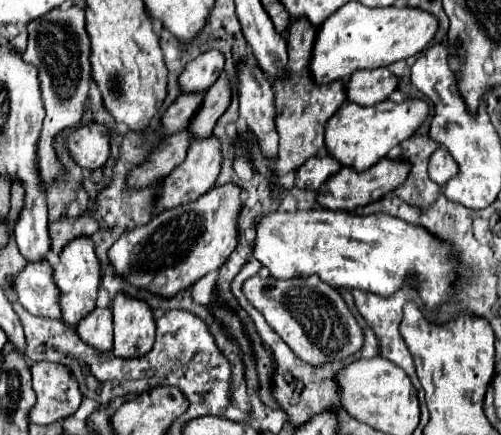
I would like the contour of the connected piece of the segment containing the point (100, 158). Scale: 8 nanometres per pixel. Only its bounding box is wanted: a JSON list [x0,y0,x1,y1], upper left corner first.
[68,123,110,171]

